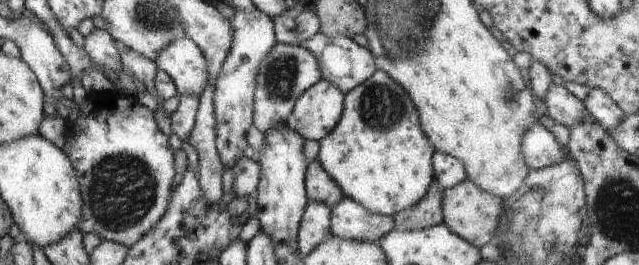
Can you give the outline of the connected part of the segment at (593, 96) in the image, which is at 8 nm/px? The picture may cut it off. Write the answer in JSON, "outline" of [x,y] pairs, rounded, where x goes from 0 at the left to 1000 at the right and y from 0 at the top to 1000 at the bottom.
{"outline":[[[922,332],[922,343],[912,381],[917,423],[956,506],[975,453],[973,415],[941,336]]]}

